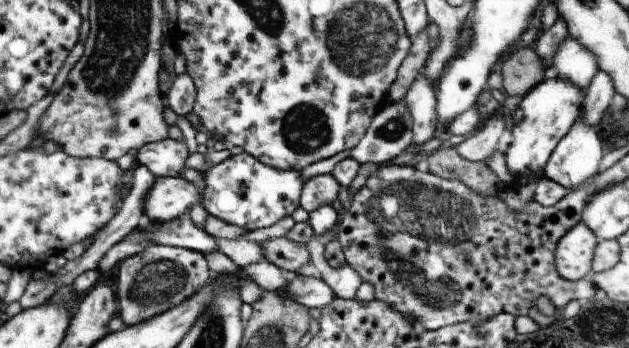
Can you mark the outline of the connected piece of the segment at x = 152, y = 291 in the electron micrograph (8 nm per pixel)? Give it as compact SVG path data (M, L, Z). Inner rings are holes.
M169 245L146 246L146 250L140 254L120 263L115 296L118 316L127 326L148 320L190 298L194 292L202 290L211 278L213 273L208 269L205 255L201 252Z

